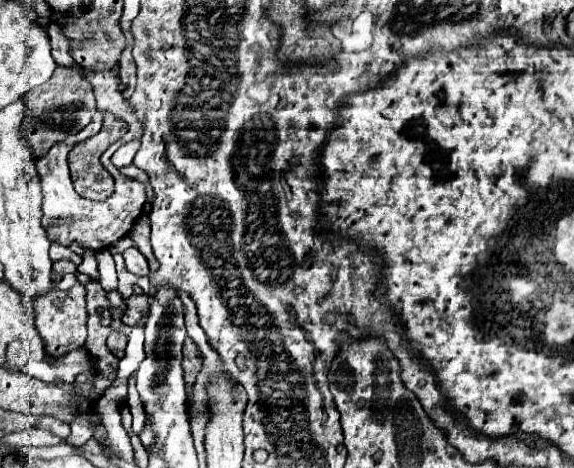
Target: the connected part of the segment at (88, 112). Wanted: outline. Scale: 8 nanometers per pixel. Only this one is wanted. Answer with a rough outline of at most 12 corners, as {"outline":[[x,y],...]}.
{"outline":[[57,66],[29,90],[23,136],[35,160],[83,130],[95,96],[83,70]]}

